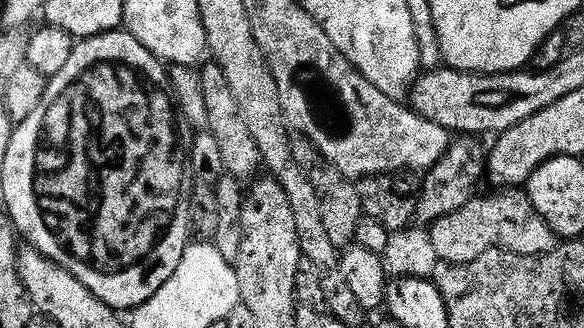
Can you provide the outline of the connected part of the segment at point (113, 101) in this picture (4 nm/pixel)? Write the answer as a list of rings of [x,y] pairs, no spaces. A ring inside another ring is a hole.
[[[116,30],[113,32],[105,32],[101,36],[92,36],[83,38],[76,43],[73,54],[69,57],[69,63],[61,70],[61,74],[50,77],[47,81],[47,93],[41,102],[42,108],[47,108],[47,140],[43,140],[43,156],[39,156],[39,168],[43,168],[43,184],[39,184],[39,192],[47,192],[47,184],[55,184],[55,188],[59,188],[59,192],[63,192],[63,200],[71,200],[71,212],[67,212],[67,216],[63,216],[63,220],[67,220],[67,224],[91,224],[91,228],[95,228],[95,224],[99,224],[99,240],[79,240],[79,248],[67,248],[67,256],[79,256],[79,260],[83,260],[83,256],[87,256],[87,264],[71,264],[71,268],[75,268],[75,277],[83,285],[88,288],[92,294],[101,302],[105,302],[109,307],[116,310],[134,310],[140,308],[145,302],[149,302],[152,292],[156,292],[161,286],[165,286],[165,282],[169,282],[169,278],[173,278],[173,270],[177,270],[177,266],[181,266],[181,258],[185,254],[187,245],[192,239],[191,224],[187,221],[187,208],[183,205],[183,172],[185,176],[185,152],[179,149],[179,136],[175,133],[175,116],[177,120],[177,108],[173,103],[173,96],[168,91],[169,72],[165,67],[164,61],[158,60],[151,51],[148,50],[141,42],[137,42],[137,38],[133,38],[130,32],[126,30]],[[123,120],[127,120],[127,128],[131,128],[131,132],[135,132],[135,144],[123,144]]]

